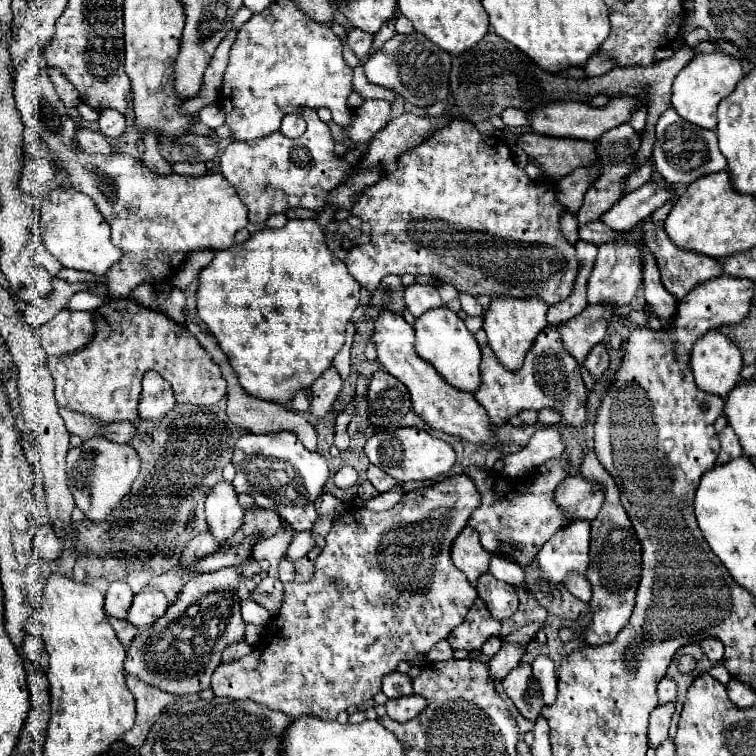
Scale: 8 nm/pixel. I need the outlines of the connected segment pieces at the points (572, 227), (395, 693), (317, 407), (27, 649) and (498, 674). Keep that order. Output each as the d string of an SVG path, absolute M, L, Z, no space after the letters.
M564 211L562 213L562 217L560 217L560 229L562 229L566 241L570 245L576 245L576 241L580 239L578 237L578 221L576 221L576 217L570 211Z
M390 673L382 681L382 691L388 699L396 699L400 695L412 695L412 679L406 673Z
M326 369L322 373L320 379L316 379L312 383L312 405L310 405L310 413L316 419L324 419L330 411L332 411L332 403L338 397L338 393L342 391L342 379L336 373L336 369Z
M26 635L26 639L24 639L24 655L34 665L38 665L42 671L46 671L46 667L48 667L48 653L46 653L44 641L40 637Z
M504 645L490 661L488 661L488 677L496 683L502 681L518 663L524 649L516 645Z

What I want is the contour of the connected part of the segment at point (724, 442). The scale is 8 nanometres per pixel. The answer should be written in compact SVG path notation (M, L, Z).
M730 425L724 427L724 431L718 435L720 439L720 453L718 453L718 463L726 463L732 461L736 457L742 457L742 447L740 441L736 437L736 433L732 431Z

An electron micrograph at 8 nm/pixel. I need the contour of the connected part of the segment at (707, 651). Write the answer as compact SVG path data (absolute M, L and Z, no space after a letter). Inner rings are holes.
M706 637L700 641L700 647L704 651L704 655L710 659L710 661L720 661L724 657L724 645L720 643L720 639L716 637Z

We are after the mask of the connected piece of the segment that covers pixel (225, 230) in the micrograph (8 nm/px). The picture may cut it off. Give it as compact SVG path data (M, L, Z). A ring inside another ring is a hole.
M42 49L28 53L14 79L16 109L24 125L46 141L56 167L68 175L70 185L92 197L112 227L112 243L122 249L122 257L106 273L110 297L128 297L142 283L158 285L172 281L186 257L198 247L218 251L234 245L234 233L248 225L248 211L220 171L202 177L158 175L140 159L124 153L84 153L74 139L78 125L56 95L46 67Z

